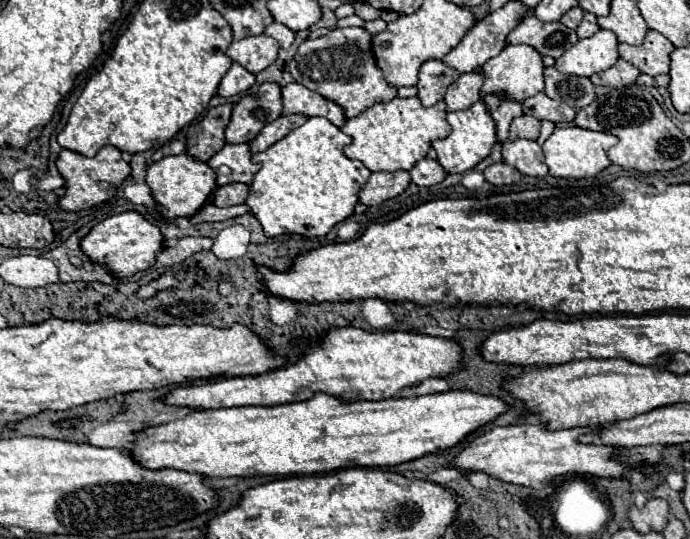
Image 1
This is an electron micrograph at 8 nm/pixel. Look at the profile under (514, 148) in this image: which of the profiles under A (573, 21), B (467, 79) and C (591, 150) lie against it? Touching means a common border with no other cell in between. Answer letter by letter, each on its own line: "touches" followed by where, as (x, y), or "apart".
A: apart
B: apart
C: touches (544, 159)

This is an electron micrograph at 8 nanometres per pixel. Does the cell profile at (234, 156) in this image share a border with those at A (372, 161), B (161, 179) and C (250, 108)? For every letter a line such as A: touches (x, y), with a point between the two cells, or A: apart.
A: apart
B: touches (214, 172)
C: touches (238, 142)

